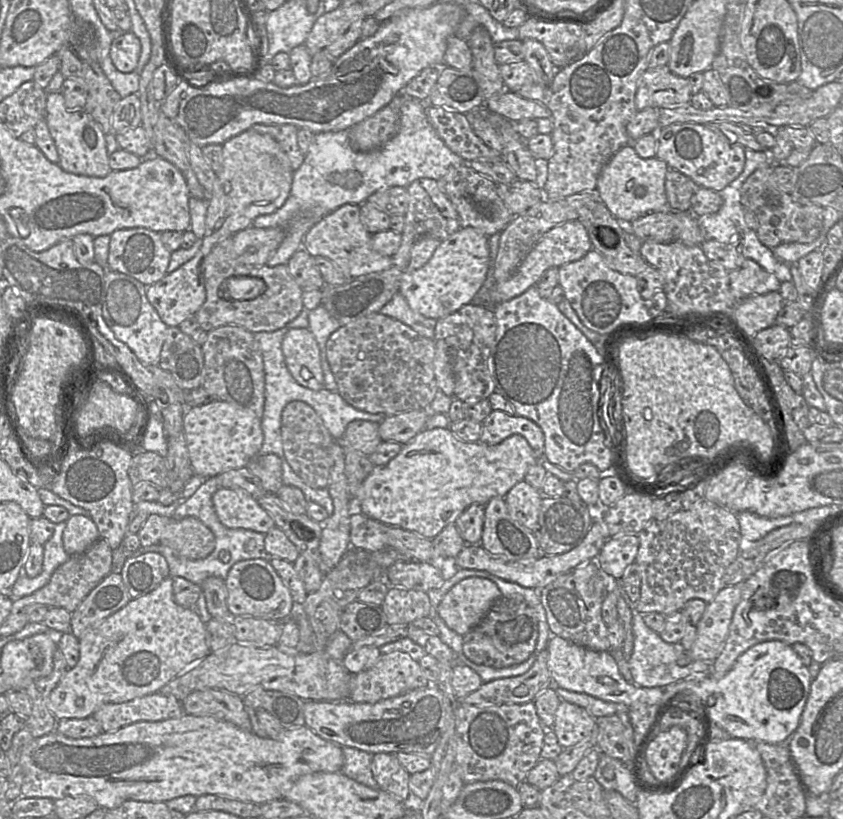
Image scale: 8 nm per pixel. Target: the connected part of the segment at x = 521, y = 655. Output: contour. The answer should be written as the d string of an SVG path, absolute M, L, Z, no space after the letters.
M521 596L500 597L481 621L463 635L464 656L473 663L493 668L507 668L526 661L547 646L551 632L542 605L531 606Z

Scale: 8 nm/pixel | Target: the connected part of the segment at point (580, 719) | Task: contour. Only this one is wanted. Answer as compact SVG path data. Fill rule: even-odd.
M562 700L550 730L555 733L561 747L566 749L588 737L596 727L597 719L585 709Z

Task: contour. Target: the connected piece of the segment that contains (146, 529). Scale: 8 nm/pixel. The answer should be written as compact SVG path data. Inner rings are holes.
M151 514L137 532L141 547L161 544L185 559L198 560L215 547L214 533L194 517L174 519Z

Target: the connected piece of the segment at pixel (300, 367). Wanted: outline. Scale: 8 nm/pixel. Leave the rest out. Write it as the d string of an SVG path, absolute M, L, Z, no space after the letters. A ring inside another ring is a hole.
M308 328L289 330L283 338L281 349L286 367L297 383L312 390L323 388L321 351Z

